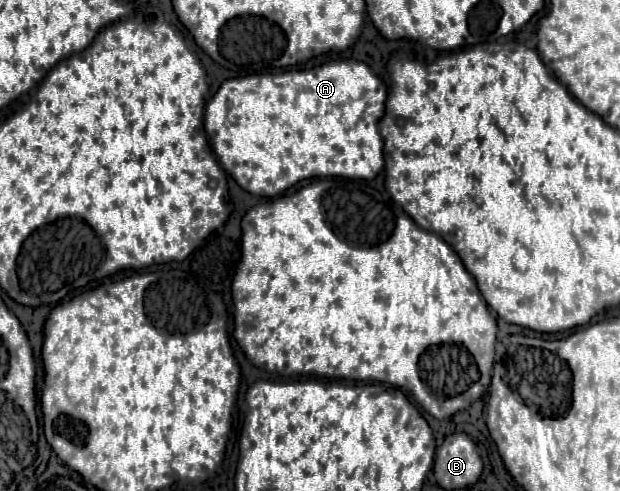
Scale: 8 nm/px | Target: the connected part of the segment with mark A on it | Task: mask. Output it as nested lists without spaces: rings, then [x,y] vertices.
[[[336,60],[312,70],[256,74],[226,80],[204,114],[204,128],[222,168],[254,196],[274,198],[308,178],[376,178],[384,168],[384,142],[378,130],[386,114],[388,90],[380,78],[356,60]]]

